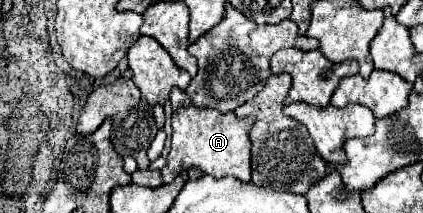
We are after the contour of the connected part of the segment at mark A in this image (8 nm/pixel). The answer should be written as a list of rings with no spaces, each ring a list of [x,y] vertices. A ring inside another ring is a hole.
[[[188,106],[180,108],[172,116],[172,148],[168,154],[168,162],[162,168],[164,184],[170,184],[178,174],[200,168],[204,174],[214,178],[234,176],[240,182],[251,181],[251,142],[248,136],[250,120],[240,120],[234,112],[222,114],[208,108]]]

